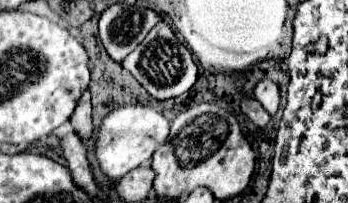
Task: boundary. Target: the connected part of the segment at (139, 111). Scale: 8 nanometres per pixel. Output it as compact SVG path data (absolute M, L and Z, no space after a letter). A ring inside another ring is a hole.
M127 105L115 109L103 119L101 131L97 135L97 159L107 177L119 181L125 173L139 165L147 165L155 149L165 143L169 135L169 121L155 109L143 105Z

